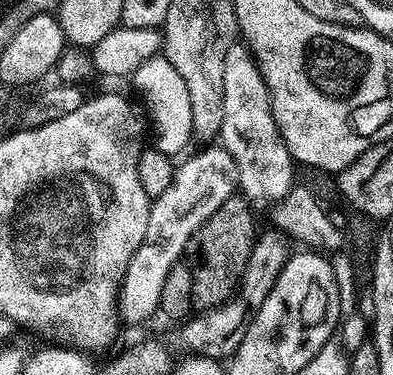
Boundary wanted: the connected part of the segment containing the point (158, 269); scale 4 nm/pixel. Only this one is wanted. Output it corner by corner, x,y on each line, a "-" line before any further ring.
221,145
207,147
196,155
188,154
175,169
173,185
151,200
149,229
145,229
145,243
133,253
127,266
127,275
121,288
121,309
131,313
139,311
137,317
143,321
159,311
161,288
172,265
184,258
191,242
191,234
202,223
209,221
225,201
232,198
239,174
231,154

